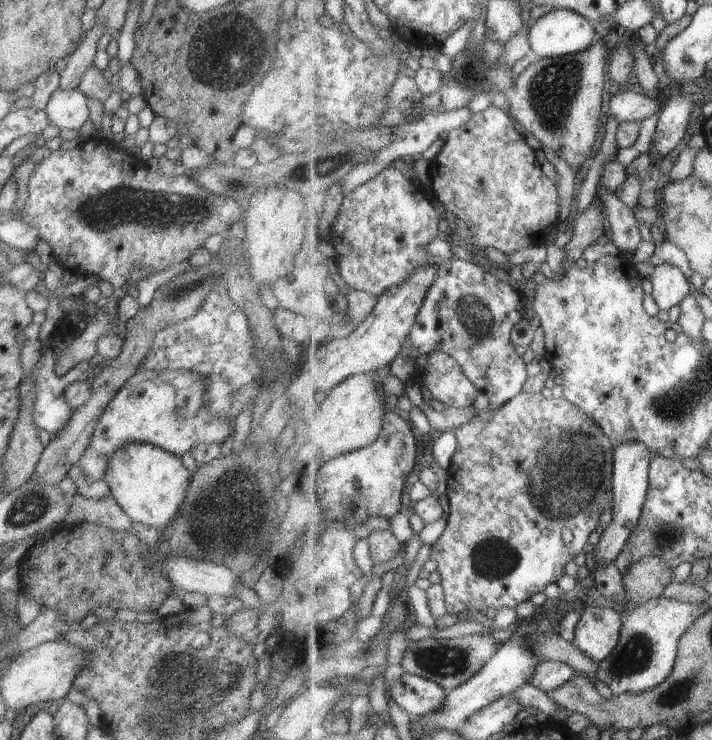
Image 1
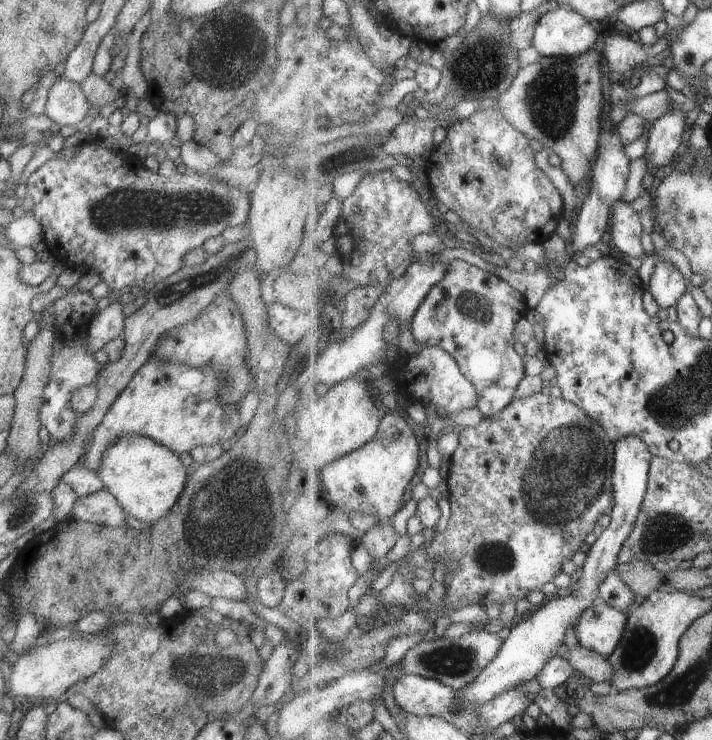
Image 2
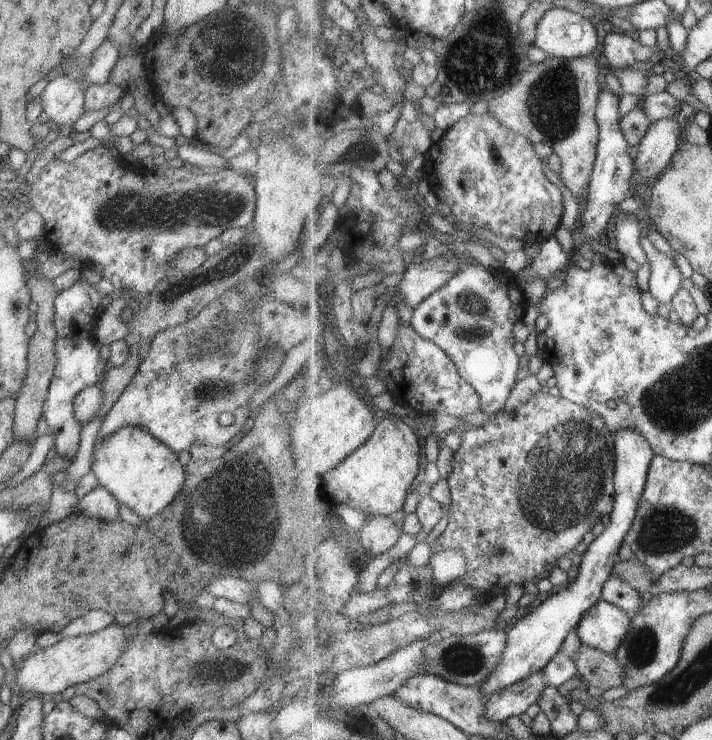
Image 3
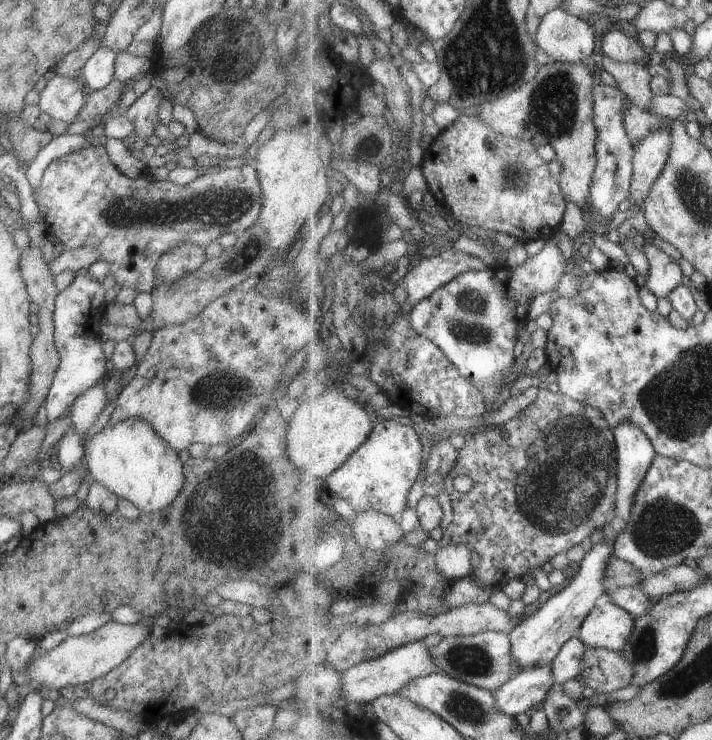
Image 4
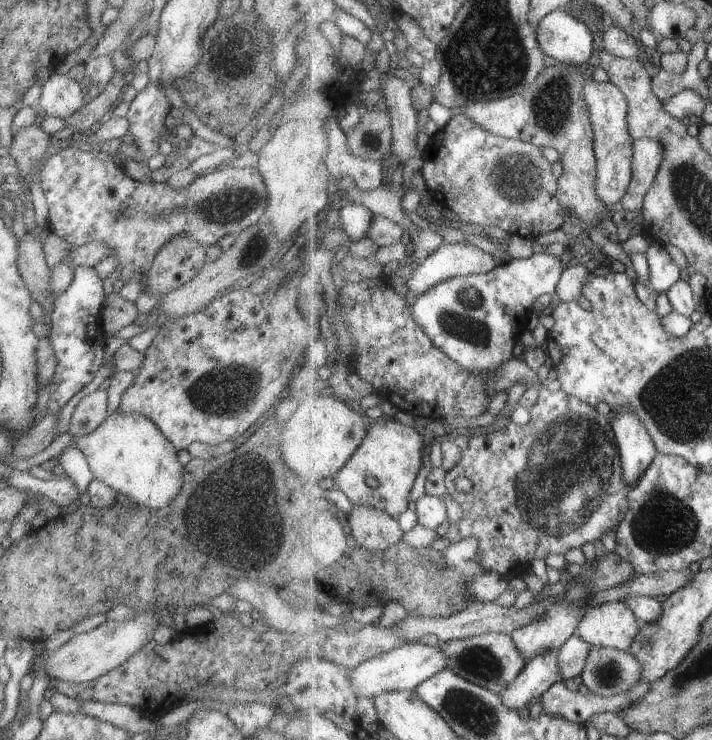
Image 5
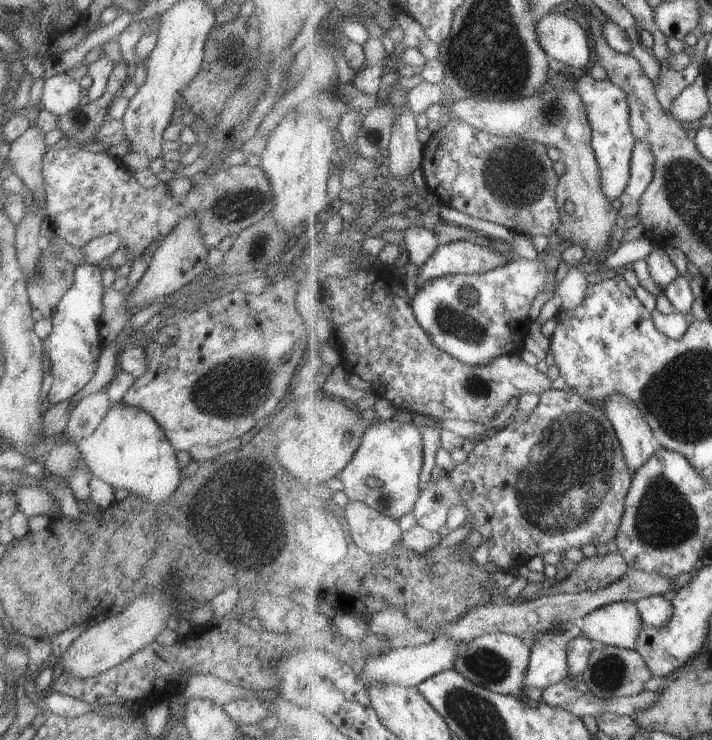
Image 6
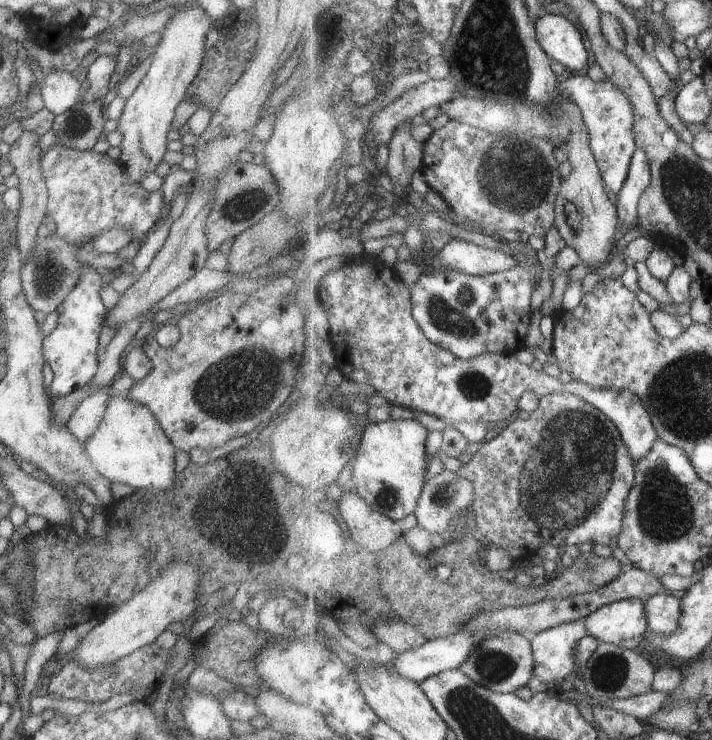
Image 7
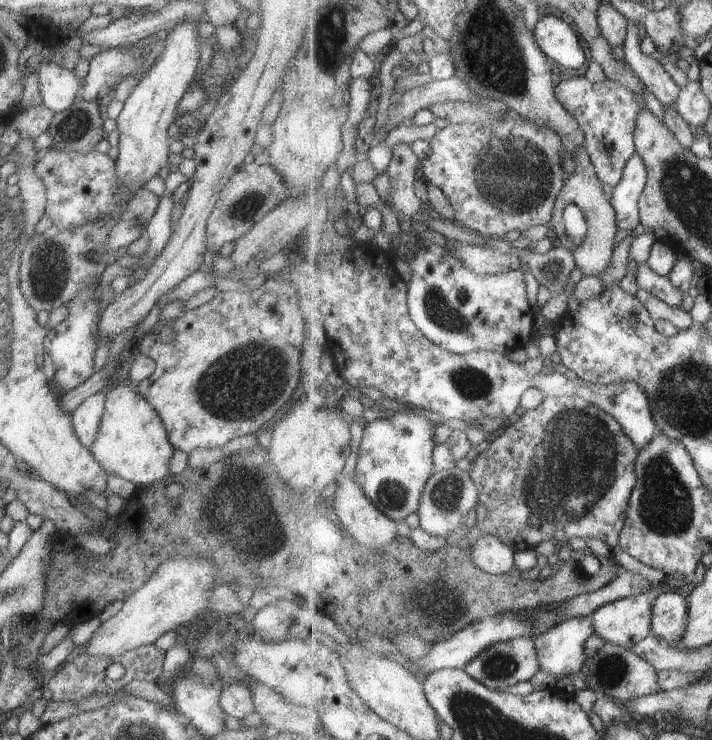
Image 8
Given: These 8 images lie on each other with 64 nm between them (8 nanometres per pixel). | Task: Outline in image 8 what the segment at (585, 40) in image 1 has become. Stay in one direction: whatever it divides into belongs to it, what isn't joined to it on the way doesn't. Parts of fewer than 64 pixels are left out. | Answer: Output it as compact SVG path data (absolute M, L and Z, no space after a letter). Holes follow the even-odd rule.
M544 16L539 20L535 32L542 49L556 60L558 65L578 70L586 64L588 52L582 46L580 33L564 18Z

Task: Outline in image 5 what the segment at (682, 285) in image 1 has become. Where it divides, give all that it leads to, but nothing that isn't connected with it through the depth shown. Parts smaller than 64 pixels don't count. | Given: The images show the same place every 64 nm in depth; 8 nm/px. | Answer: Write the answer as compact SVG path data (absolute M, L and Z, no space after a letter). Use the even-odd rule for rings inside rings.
M653 243L647 256L651 265L650 288L667 294L682 280L682 265L674 261L662 244Z

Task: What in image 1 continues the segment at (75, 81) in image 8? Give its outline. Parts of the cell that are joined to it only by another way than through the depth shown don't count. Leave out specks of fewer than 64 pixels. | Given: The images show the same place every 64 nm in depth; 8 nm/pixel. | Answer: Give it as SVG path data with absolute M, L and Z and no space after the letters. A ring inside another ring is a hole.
M58 87L49 98L44 112L60 129L81 130L90 116L88 97L78 87Z

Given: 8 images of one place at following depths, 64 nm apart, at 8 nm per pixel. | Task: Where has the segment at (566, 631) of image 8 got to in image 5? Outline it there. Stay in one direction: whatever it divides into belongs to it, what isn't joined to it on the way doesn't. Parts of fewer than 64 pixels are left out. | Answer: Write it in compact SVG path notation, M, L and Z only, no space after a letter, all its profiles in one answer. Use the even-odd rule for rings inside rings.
M554 650L550 654L542 654L529 660L526 669L500 694L508 708L524 708L535 703L558 682L563 680L560 672L560 652Z

